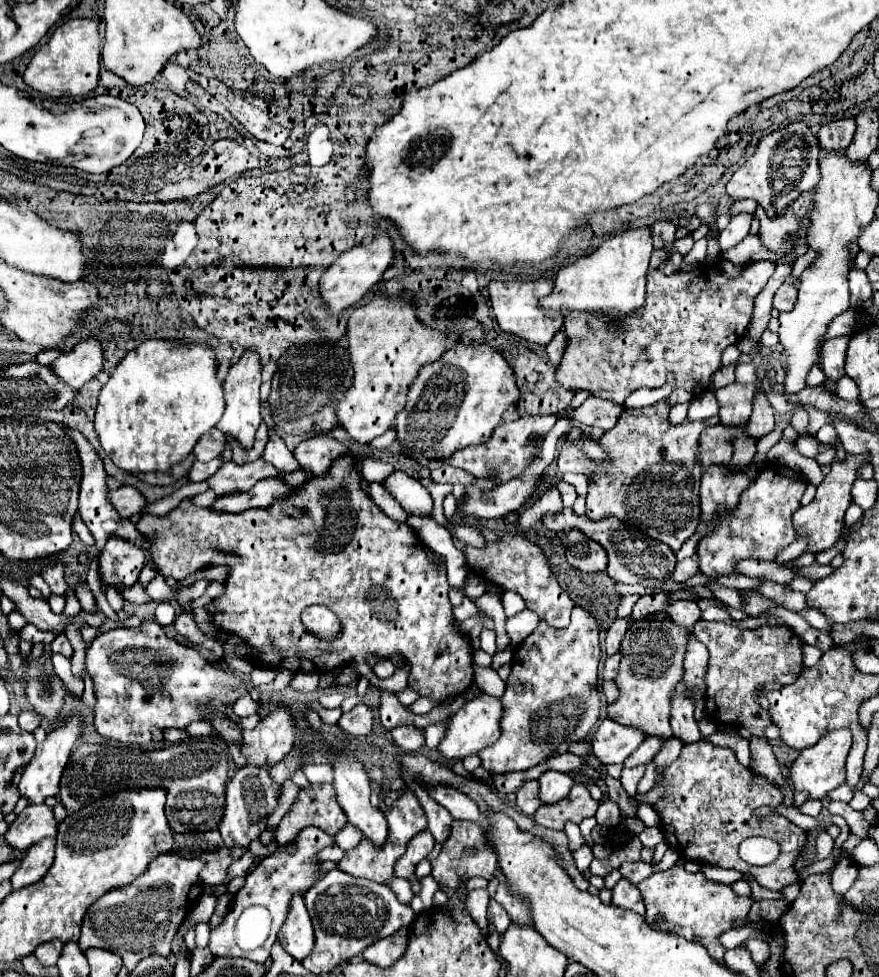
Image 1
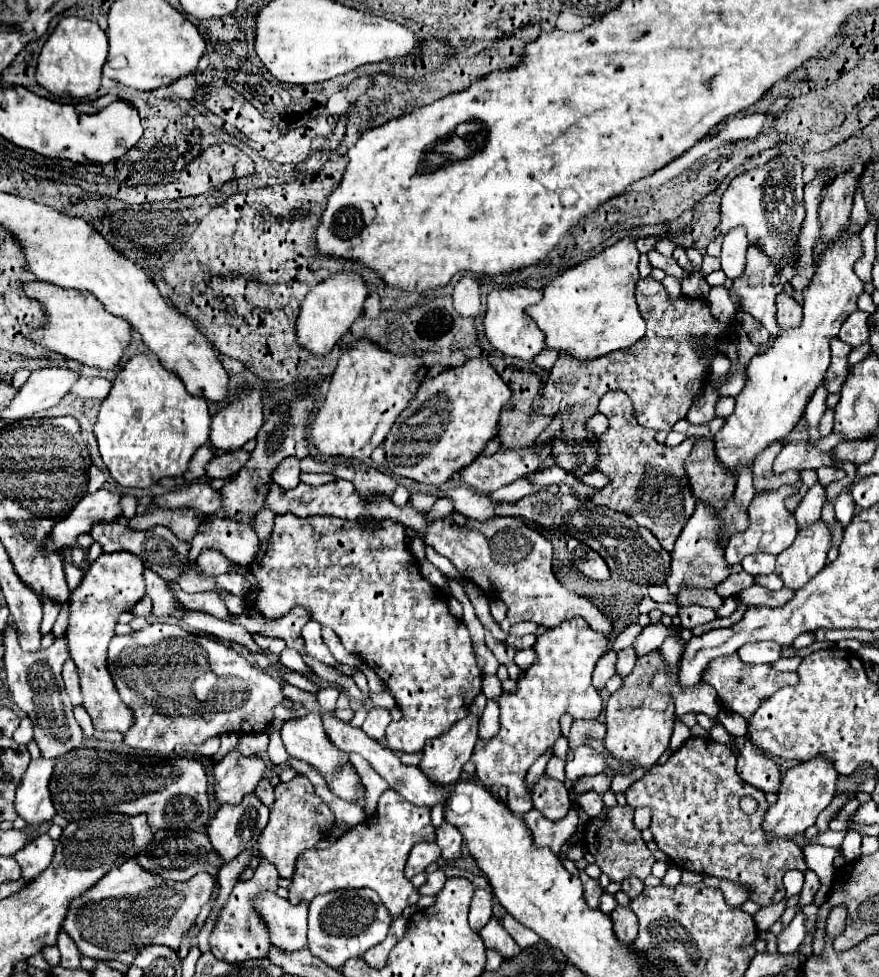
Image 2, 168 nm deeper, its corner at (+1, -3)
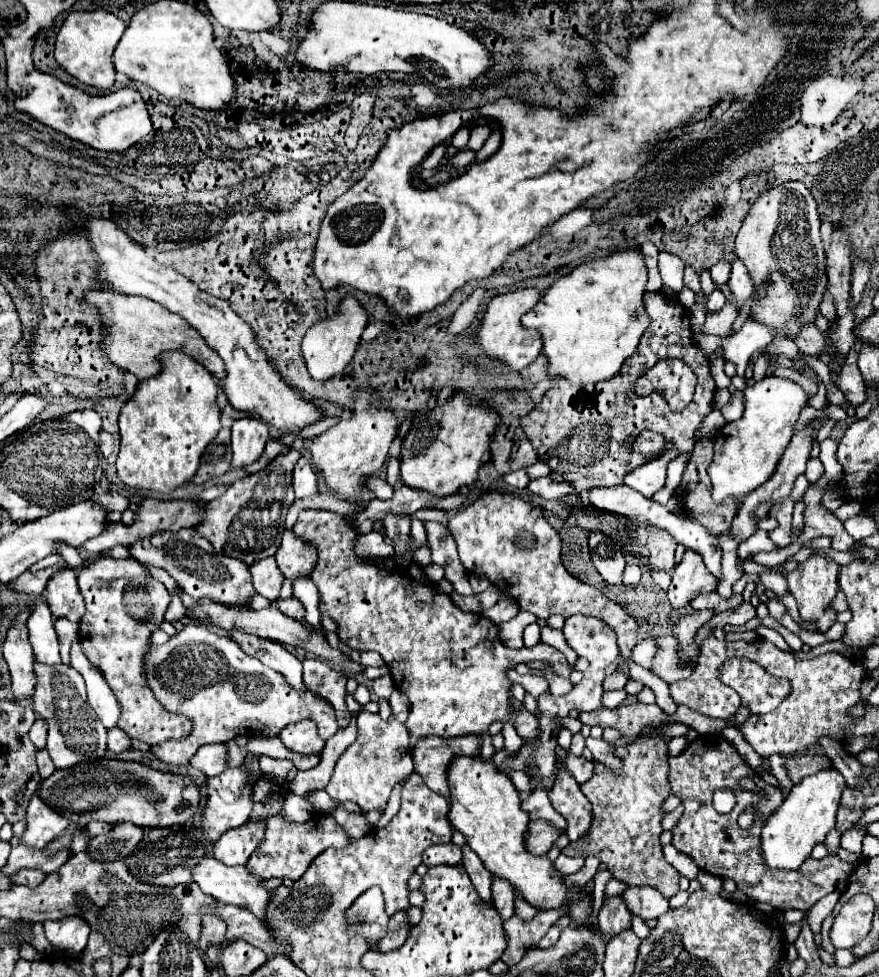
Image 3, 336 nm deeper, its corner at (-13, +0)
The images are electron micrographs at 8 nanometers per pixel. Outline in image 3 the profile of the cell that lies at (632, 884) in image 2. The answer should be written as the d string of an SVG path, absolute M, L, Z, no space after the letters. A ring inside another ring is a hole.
M628 887L622 893L622 899L624 899L628 911L632 915L638 915L644 921L658 919L660 915L664 915L670 909L668 899L664 899L652 887Z

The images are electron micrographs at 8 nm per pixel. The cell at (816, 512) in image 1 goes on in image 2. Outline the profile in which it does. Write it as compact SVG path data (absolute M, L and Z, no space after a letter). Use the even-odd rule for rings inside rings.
M820 518L810 526L800 528L792 546L776 556L776 574L784 580L784 586L800 590L800 586L828 564L826 554L830 548L832 530Z

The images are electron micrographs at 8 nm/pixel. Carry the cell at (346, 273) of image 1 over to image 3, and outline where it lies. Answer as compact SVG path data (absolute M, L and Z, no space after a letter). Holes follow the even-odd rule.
M346 297L342 301L342 315L332 315L330 319L318 321L316 325L312 325L302 341L302 355L308 367L308 373L314 381L328 381L334 375L338 375L354 357L354 351L358 347L360 335L366 327L366 315L362 315L362 307L358 307L358 303L354 303L354 297Z

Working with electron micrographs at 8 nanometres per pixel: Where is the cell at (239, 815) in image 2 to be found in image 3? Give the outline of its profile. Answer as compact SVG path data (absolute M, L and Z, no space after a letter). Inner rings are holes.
M246 823L234 831L226 831L214 845L214 857L226 865L246 865L252 851L262 843L262 823Z

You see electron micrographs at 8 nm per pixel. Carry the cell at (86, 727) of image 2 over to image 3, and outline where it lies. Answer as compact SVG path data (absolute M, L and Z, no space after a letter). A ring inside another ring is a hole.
M118 727L108 731L108 749L112 753L122 753L122 751L128 751L130 747L132 747L130 737L126 733L122 733Z

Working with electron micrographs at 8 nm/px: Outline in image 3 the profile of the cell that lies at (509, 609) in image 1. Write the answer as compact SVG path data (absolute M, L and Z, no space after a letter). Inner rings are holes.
M514 599L510 601L498 601L492 609L486 609L482 615L488 617L492 623L500 625L504 621L510 621L518 613L518 603Z

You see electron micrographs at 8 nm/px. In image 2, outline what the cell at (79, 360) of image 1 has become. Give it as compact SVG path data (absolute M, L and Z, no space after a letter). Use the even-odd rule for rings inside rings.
M36 368L12 404L2 412L2 420L16 422L22 418L32 418L34 414L56 406L72 390L78 378L80 374L72 368Z

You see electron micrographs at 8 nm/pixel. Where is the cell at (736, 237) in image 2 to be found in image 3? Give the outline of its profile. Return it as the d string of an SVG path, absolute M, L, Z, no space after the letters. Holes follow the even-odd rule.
M736 259L736 263L732 265L730 279L728 279L728 289L734 295L734 301L726 301L726 303L732 305L736 311L740 311L744 307L744 303L748 301L750 293L754 291L752 283L750 283L750 275L746 275L746 267L742 267L740 259Z

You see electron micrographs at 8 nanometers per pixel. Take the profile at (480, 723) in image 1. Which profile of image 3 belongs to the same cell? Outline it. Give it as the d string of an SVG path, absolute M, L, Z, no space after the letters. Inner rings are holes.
M464 735L464 737L450 737L450 739L438 739L438 737L424 737L418 739L412 747L412 761L414 761L414 773L418 773L424 783L448 797L448 777L446 769L450 765L450 759L454 755L476 755L478 753L478 737Z

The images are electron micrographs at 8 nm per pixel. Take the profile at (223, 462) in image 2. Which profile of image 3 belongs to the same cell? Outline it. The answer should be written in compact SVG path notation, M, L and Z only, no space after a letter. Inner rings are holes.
M270 439L268 445L266 445L266 451L264 451L264 455L262 455L262 459L258 459L258 463L252 463L250 467L246 467L246 471L248 471L248 473L256 473L256 471L264 469L274 457L286 455L286 451L290 451L288 445L284 445L284 443L276 441L276 439Z

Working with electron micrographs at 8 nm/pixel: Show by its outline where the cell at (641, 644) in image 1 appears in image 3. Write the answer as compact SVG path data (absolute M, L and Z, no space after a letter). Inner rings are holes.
M642 735L636 743L618 747L614 755L622 761L622 769L612 771L602 763L594 761L594 775L580 789L594 807L592 827L584 837L562 849L570 857L598 857L614 879L628 887L650 885L660 891L666 899L678 893L678 871L666 863L660 845L662 833L662 803L670 795L668 783L668 741L658 737ZM656 835L656 839L642 837Z

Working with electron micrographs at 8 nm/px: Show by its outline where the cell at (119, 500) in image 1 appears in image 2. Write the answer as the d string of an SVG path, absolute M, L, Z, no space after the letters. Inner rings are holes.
M98 490L94 494L86 494L74 510L54 526L52 540L48 542L48 548L62 550L76 542L78 534L88 532L88 526L92 522L114 522L118 516L122 516L120 510L120 496L108 490Z

